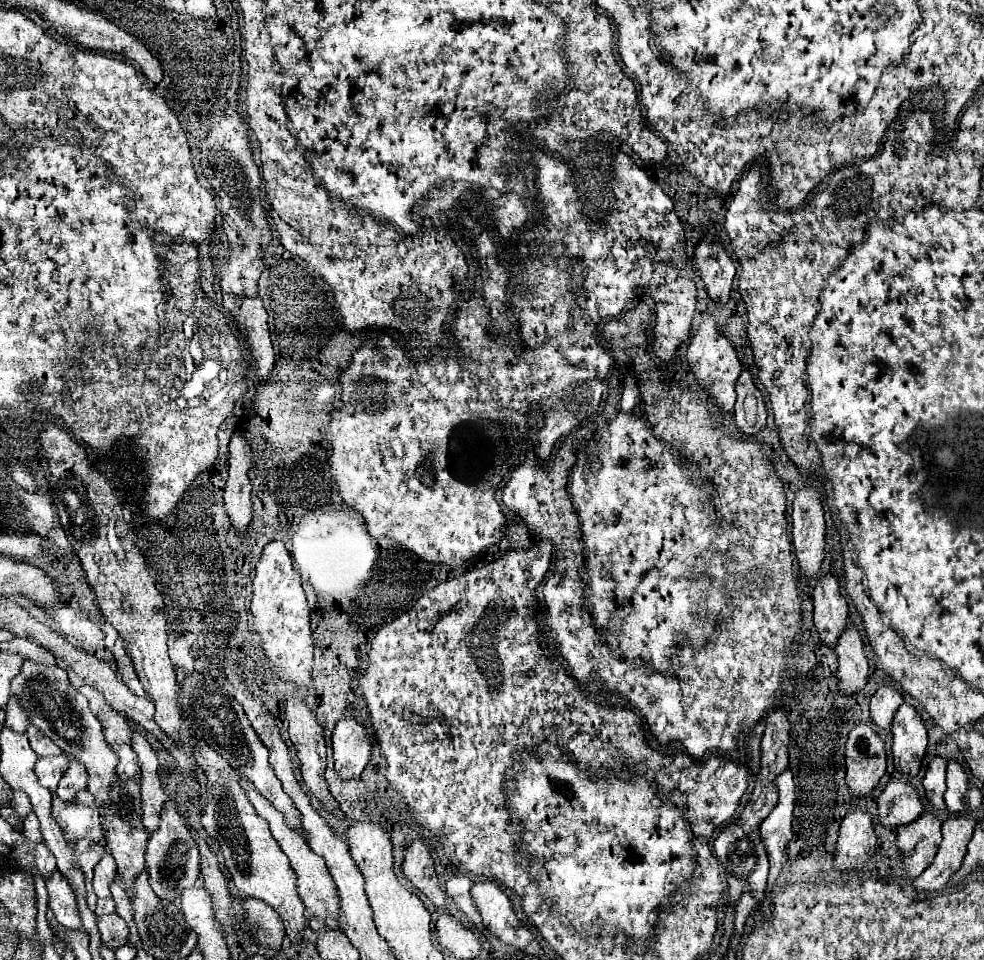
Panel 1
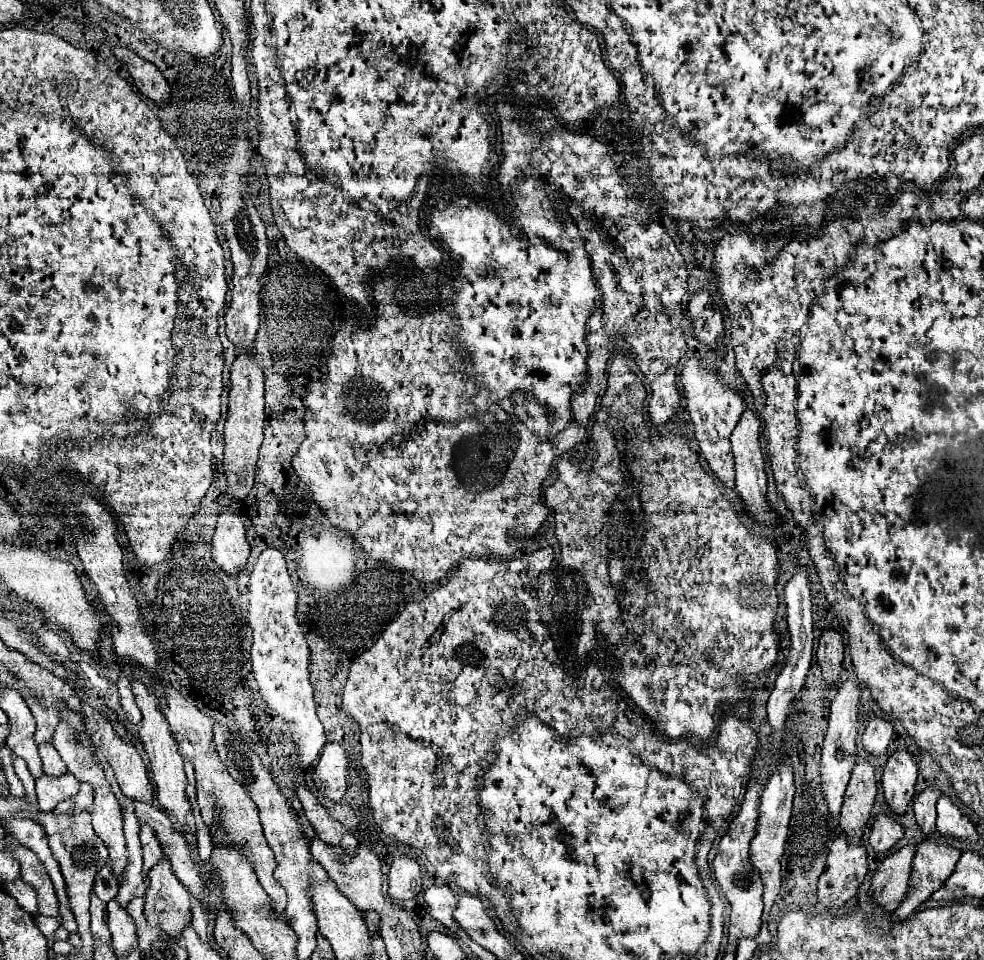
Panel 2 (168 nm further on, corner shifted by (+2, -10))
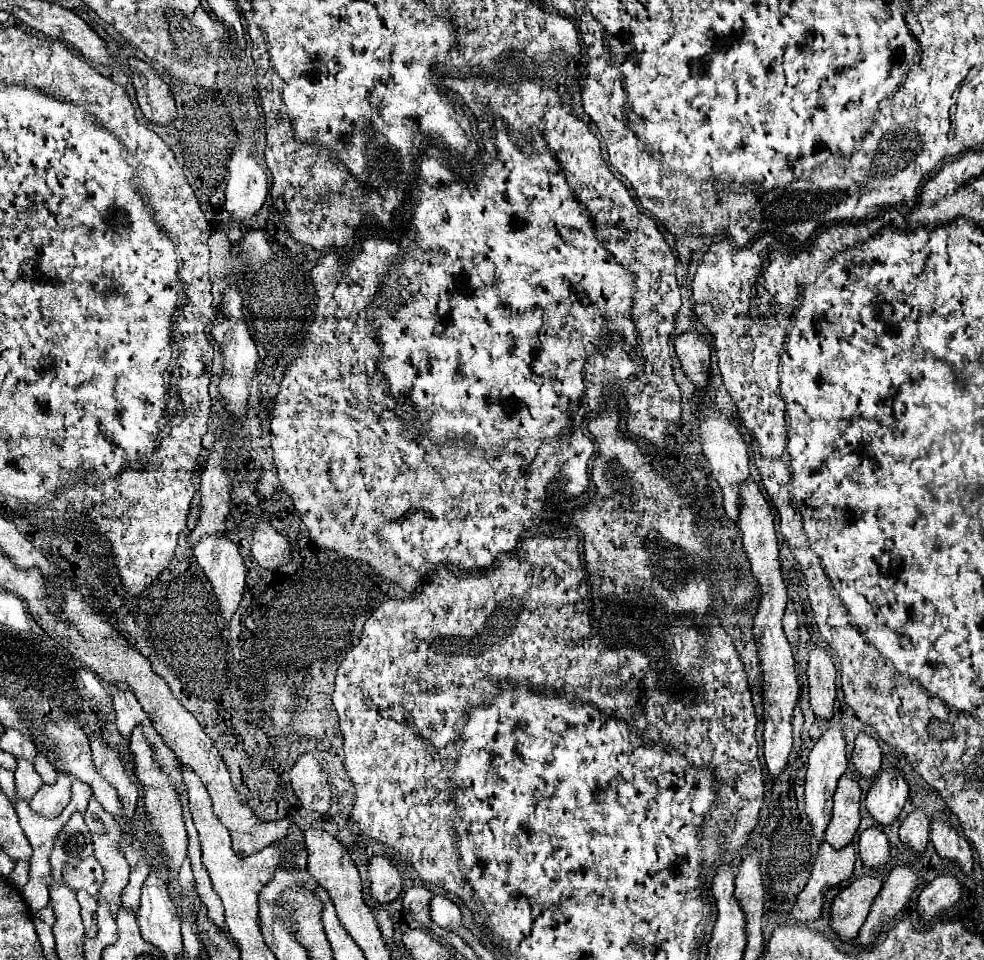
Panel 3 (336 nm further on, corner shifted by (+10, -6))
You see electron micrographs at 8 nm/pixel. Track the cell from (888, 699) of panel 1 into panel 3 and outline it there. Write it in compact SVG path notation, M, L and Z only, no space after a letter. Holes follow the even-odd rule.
M860 732L854 742L852 762L862 776L874 776L880 770L882 762L882 750L878 746L878 740L866 732Z

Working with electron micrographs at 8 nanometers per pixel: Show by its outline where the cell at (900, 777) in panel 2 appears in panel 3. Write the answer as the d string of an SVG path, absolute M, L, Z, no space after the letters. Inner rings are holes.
M886 768L880 772L866 794L866 808L882 826L892 824L902 812L908 798L908 784L900 768Z

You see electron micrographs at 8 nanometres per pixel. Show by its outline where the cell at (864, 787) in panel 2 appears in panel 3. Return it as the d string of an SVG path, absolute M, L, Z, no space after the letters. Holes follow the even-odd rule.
M850 770L838 780L834 794L834 812L826 828L826 842L836 850L848 846L860 826L860 784Z

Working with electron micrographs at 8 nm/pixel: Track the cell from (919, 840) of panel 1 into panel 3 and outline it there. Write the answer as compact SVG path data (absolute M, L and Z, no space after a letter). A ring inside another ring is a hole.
M864 874L846 886L832 902L830 926L842 940L854 940L870 914L876 894L882 890L884 874Z

